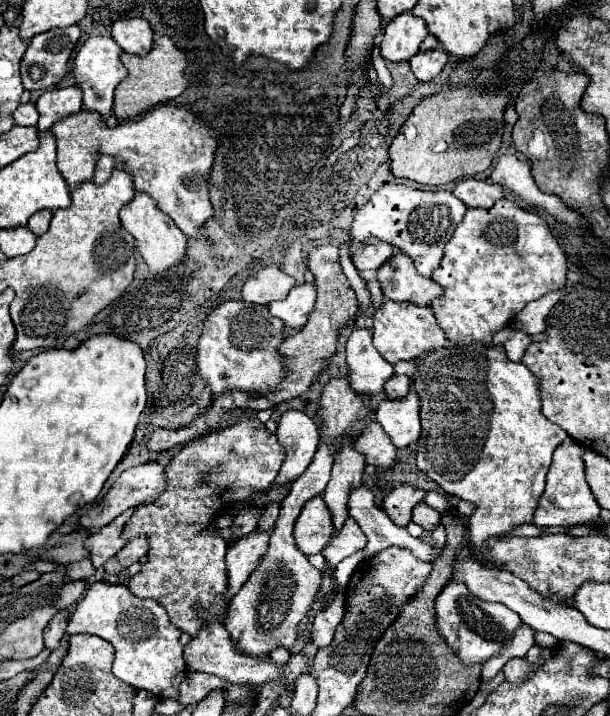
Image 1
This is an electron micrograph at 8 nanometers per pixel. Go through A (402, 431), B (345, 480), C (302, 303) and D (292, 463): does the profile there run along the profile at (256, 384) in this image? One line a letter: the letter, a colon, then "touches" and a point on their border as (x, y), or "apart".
A: apart
B: apart
C: touches (276, 318)
D: apart

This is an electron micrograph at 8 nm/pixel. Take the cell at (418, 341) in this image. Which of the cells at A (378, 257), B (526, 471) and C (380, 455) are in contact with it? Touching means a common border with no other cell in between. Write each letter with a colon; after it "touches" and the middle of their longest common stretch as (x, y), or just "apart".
A: apart
B: touches (431, 350)
C: apart

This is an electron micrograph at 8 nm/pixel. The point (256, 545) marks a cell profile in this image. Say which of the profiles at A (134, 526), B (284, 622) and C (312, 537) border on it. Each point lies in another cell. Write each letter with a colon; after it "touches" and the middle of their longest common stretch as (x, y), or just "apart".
A: touches (226, 575)
B: touches (253, 569)
C: apart

